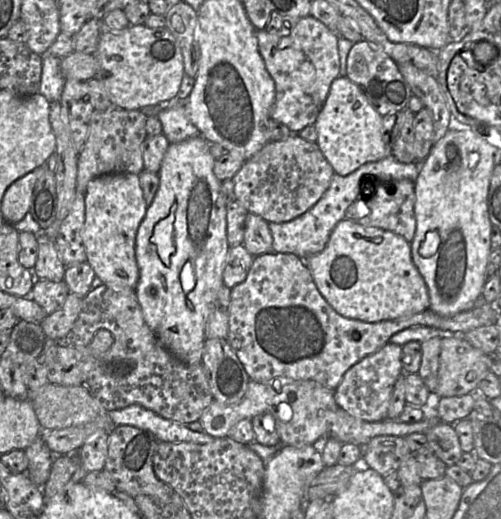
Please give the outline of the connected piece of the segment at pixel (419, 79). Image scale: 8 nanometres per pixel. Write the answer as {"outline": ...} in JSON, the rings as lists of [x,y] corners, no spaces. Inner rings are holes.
{"outline":[[[408,62],[397,63],[400,73],[427,108],[433,119],[433,144],[440,140],[449,130],[451,112],[447,107],[442,89],[435,77],[418,69]]]}

